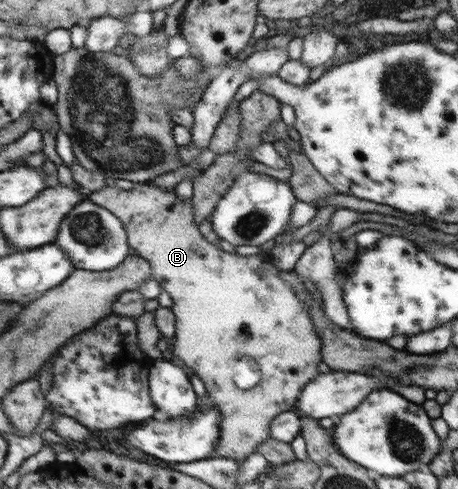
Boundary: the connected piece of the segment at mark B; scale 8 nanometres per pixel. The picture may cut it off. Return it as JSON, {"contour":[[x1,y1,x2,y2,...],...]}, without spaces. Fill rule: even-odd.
{"contour":[[146,182,146,183,133,183,133,187,128,190,122,190,122,188,118,188,118,186,106,186,104,189,99,191,94,191,88,195,88,200,94,201,96,204,99,204,102,207,106,207,107,209,110,209,110,212,113,212,116,216,120,217,120,220,122,220,122,224,124,224,124,228,126,228,126,232,128,232,128,242,130,244,130,247,136,251,136,254,139,255,142,258,146,258,148,262,150,262,152,266,152,272,153,272,153,278,159,283,162,290,167,291,170,294,170,297,174,300,174,307,172,307,172,311,175,312,175,315,177,316,177,336,174,343,174,348,172,349,170,354,174,354,178,357,179,360,182,360,184,364,186,364,190,369,192,369,193,373,202,381,204,382,206,392,214,399,214,402,220,407,221,415,222,415,222,423,221,423,221,429,222,429,222,436,221,436,221,443,217,446,217,454,218,457,224,457,229,459,237,460,238,462,245,461,250,455,255,453,260,443,264,443,265,440,268,440,271,437,271,427,273,426,273,420,277,418,278,415,281,415,283,412,286,411,292,411,294,406,297,404,297,401,300,398,301,392,305,390,305,386,316,379,318,379,322,373,320,373,320,368,318,368,318,364,320,362,324,362,324,357,322,356,322,347,323,342,321,341,321,338,319,337,318,331,315,328,315,324,313,323,313,317,310,316,310,313,308,310,308,305,298,297,298,293,294,291,294,287,290,287,290,284,286,282,285,280,282,280,282,277,280,276,280,270,276,268,272,263,264,262,262,258,259,255,254,256,239,256,238,254,230,254,230,252,224,252,224,250,221,250,218,246,214,245,213,243,208,242,204,236,201,236,202,232,198,230,198,224,195,222,195,208,193,205,192,199,190,201,182,201,180,200,180,196,176,194,175,189,165,189,162,187,159,187,156,183,152,182],[238,362,244,362,244,372,248,370,248,376,250,376,250,370,254,370,254,366,256,366,256,374,260,372,260,380,254,384,254,386,248,386,248,388,242,388,242,386,238,386,236,382,234,382,233,374,235,373,234,367,238,366]]}

